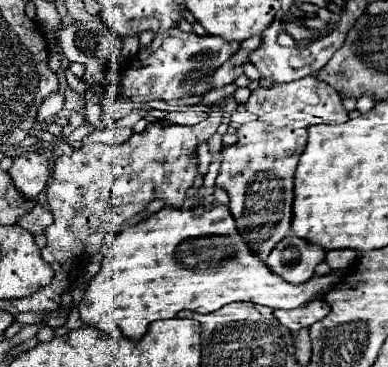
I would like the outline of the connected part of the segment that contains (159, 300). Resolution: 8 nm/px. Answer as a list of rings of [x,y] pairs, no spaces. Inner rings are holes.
[[[214,204],[214,206],[208,208],[202,216],[192,216],[188,210],[178,210],[178,208],[170,208],[170,206],[168,206],[168,208],[162,208],[162,210],[154,212],[154,214],[150,214],[148,218],[140,220],[140,222],[134,224],[134,226],[124,226],[124,228],[122,228],[122,232],[116,236],[116,240],[114,240],[113,244],[110,246],[108,253],[102,258],[102,268],[100,268],[100,272],[98,272],[98,274],[90,280],[90,284],[88,284],[88,290],[86,290],[86,294],[84,294],[84,300],[80,302],[80,316],[82,316],[82,320],[84,320],[86,324],[90,324],[90,326],[96,326],[96,328],[106,330],[106,332],[116,332],[116,330],[118,330],[122,336],[128,336],[128,338],[132,338],[132,340],[140,340],[140,338],[144,336],[144,332],[148,330],[148,326],[150,326],[154,320],[172,318],[172,316],[176,316],[180,310],[194,310],[194,312],[206,314],[206,312],[214,312],[214,310],[218,310],[218,308],[222,308],[224,304],[230,304],[230,302],[252,302],[252,304],[268,306],[268,308],[272,308],[272,310],[278,310],[278,308],[282,308],[282,310],[298,308],[298,306],[302,306],[302,304],[306,304],[306,302],[310,302],[310,300],[314,300],[314,298],[324,296],[328,290],[336,288],[336,286],[342,282],[342,276],[344,276],[348,270],[350,270],[350,268],[338,270],[338,272],[332,270],[332,272],[326,274],[326,276],[312,276],[308,282],[298,284],[298,286],[296,286],[296,284],[290,284],[290,282],[284,282],[284,278],[276,278],[276,274],[272,274],[272,270],[268,270],[268,266],[266,266],[264,262],[260,262],[260,258],[256,258],[256,254],[252,254],[252,250],[248,250],[244,238],[242,238],[240,232],[236,230],[236,222],[234,222],[234,218],[232,218],[228,206],[224,206],[224,204]],[[220,236],[230,236],[230,244],[220,242],[220,240],[224,240],[224,238],[220,238]]]

